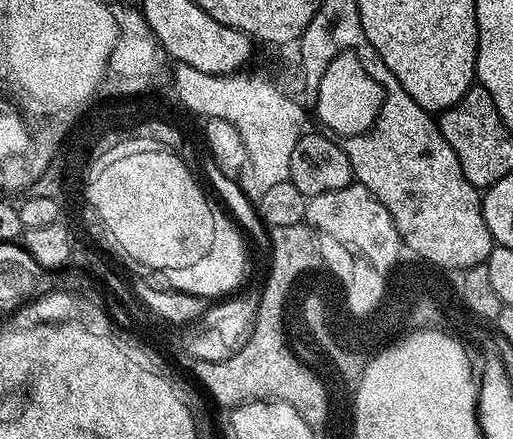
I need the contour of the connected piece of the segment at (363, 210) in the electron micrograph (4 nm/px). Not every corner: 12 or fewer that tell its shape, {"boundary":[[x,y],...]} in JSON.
{"boundary":[[352,181],[310,196],[321,263],[367,311],[405,251],[389,209]]}

